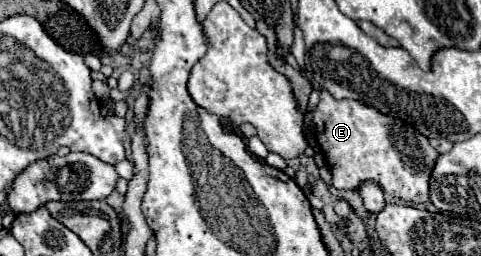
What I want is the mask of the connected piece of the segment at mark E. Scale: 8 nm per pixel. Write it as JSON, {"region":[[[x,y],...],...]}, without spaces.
{"region":[[[326,89],[320,93],[320,103],[312,113],[312,121],[316,127],[316,137],[318,143],[324,151],[324,159],[328,169],[332,171],[332,183],[336,189],[358,189],[360,183],[364,181],[374,181],[376,185],[382,187],[384,193],[400,199],[400,201],[412,201],[412,203],[428,203],[428,183],[430,183],[430,173],[434,169],[436,159],[440,153],[430,147],[428,139],[418,133],[412,125],[404,121],[396,121],[390,115],[380,113],[374,107],[368,107],[362,101],[354,99],[334,99]]]}

